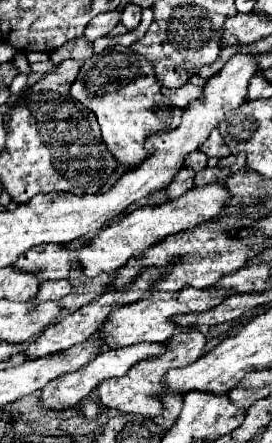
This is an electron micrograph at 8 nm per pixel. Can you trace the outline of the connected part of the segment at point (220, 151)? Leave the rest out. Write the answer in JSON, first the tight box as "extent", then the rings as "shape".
{"extent":[199,129,229,159],"shape":[[[213,129],[213,131],[211,131],[209,139],[199,147],[199,151],[203,151],[207,157],[217,157],[217,159],[229,155],[229,149],[227,149],[227,145],[223,143],[223,137],[219,135],[219,129]]]}

